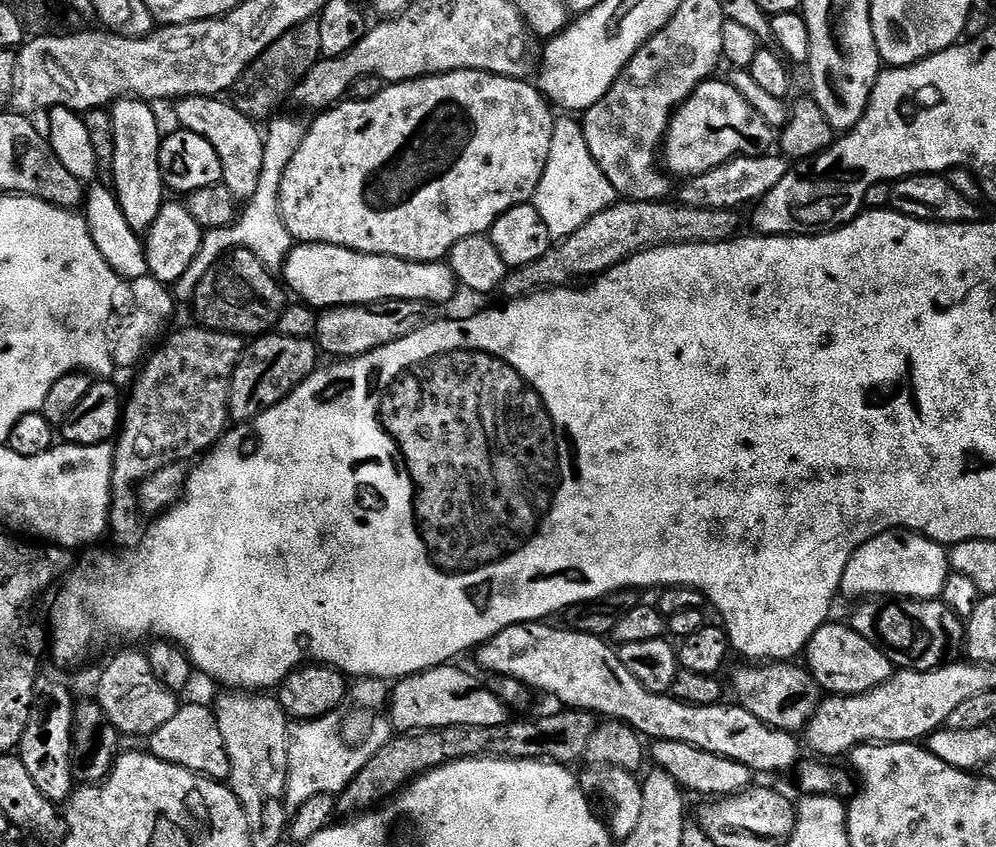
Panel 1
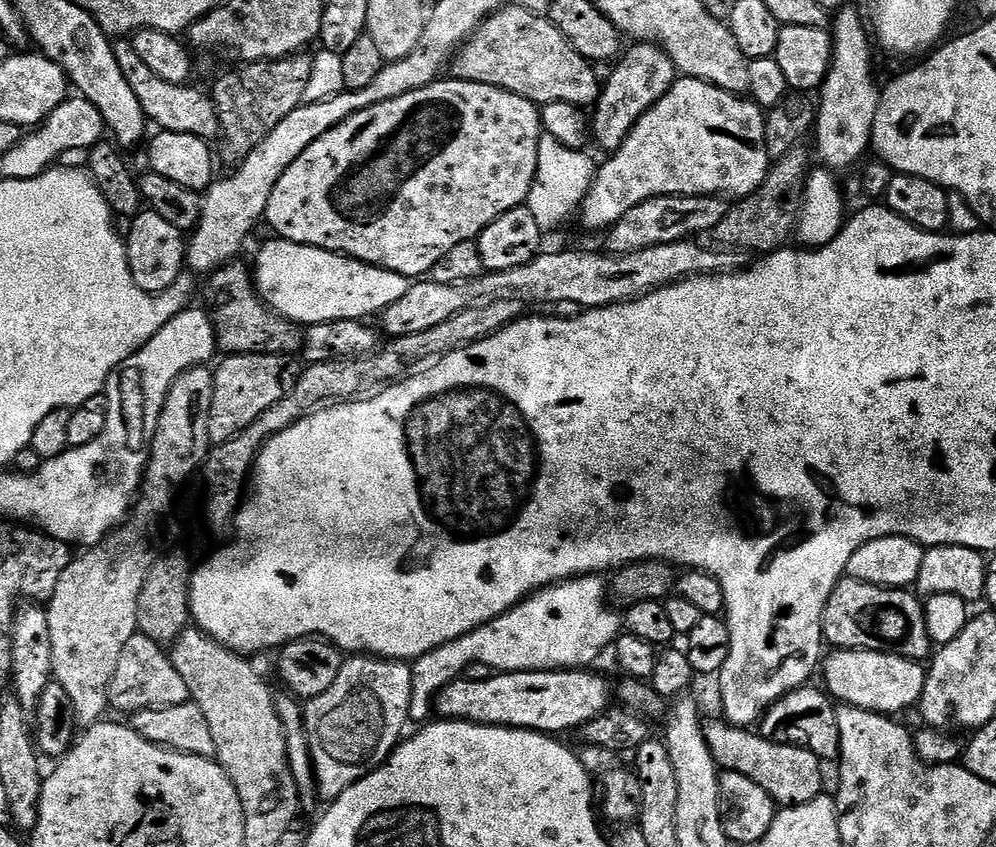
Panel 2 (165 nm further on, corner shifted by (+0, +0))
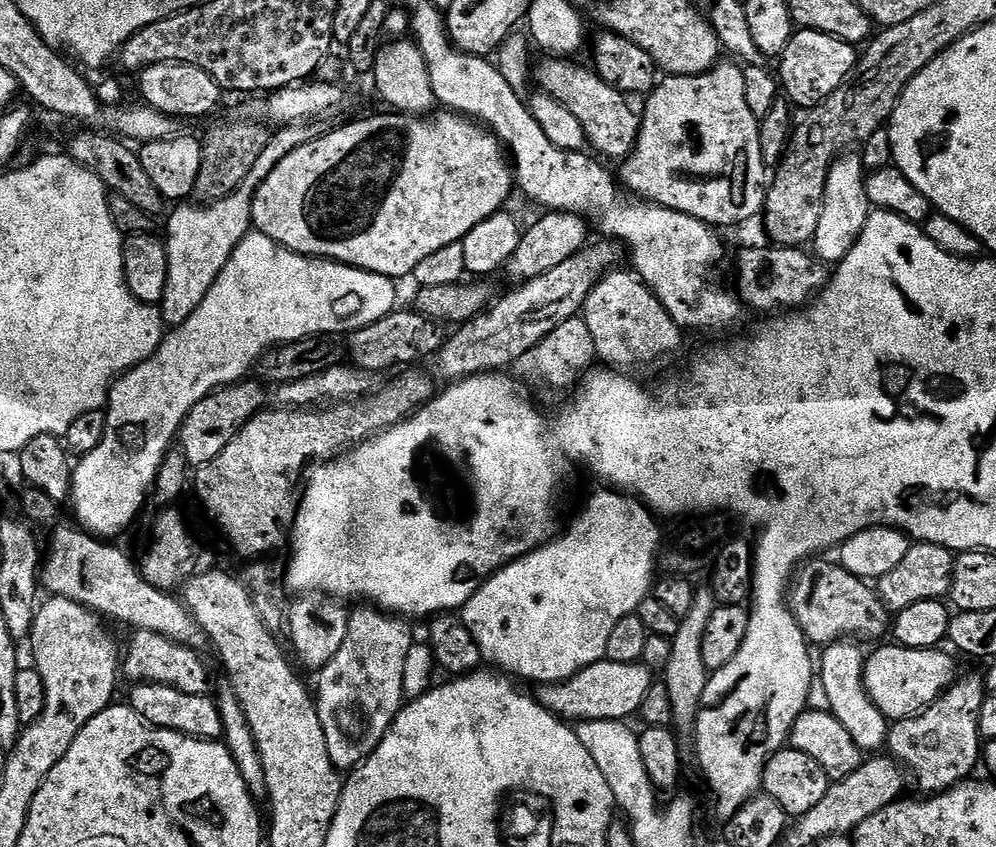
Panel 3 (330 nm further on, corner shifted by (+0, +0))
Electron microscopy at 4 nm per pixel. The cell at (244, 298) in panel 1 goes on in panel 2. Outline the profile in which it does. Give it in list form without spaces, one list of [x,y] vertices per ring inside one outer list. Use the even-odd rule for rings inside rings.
[[[229,262],[211,273],[208,304],[212,329],[216,331],[216,347],[230,356],[270,354],[295,357],[303,349],[304,333],[292,321],[276,315],[256,291],[253,273],[241,262]]]

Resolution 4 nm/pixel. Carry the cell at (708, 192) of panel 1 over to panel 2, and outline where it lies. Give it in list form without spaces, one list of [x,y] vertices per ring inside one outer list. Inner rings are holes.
[[[659,196],[650,198],[627,214],[622,214],[618,222],[607,229],[609,253],[626,256],[631,252],[653,248],[659,244],[669,244],[679,240],[700,238],[703,232],[711,233],[722,222],[729,205],[719,196]]]

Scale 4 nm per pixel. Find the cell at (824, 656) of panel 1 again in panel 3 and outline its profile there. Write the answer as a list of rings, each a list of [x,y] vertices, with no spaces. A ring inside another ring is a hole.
[[[888,642],[885,648],[867,653],[864,661],[864,685],[878,710],[890,722],[908,720],[926,709],[952,687],[956,664],[940,648],[901,648]]]

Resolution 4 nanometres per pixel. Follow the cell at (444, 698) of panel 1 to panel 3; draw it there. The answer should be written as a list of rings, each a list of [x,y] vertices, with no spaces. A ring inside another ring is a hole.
[[[607,658],[591,664],[559,684],[541,684],[535,689],[535,699],[553,716],[565,722],[590,720],[623,720],[635,717],[644,705],[646,694],[654,682],[654,672],[644,663],[610,662]]]

